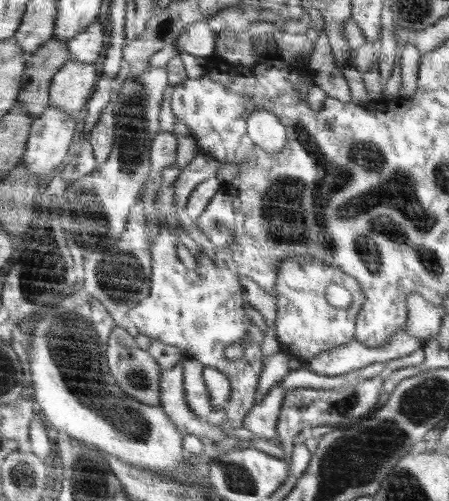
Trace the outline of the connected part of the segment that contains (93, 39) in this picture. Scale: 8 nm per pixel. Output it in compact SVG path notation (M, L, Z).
M101 22L90 25L68 41L69 60L79 63L95 63L105 45L106 36Z

